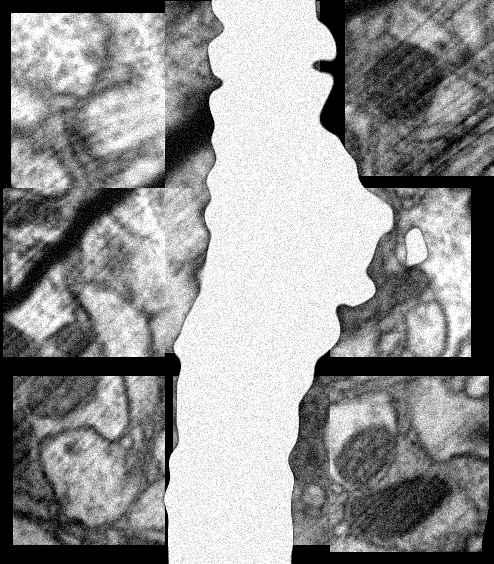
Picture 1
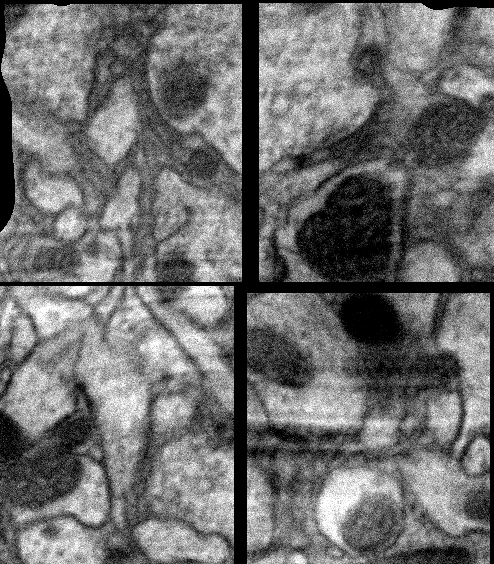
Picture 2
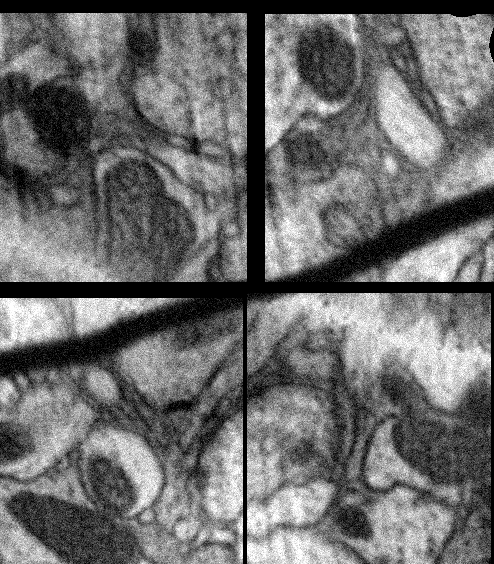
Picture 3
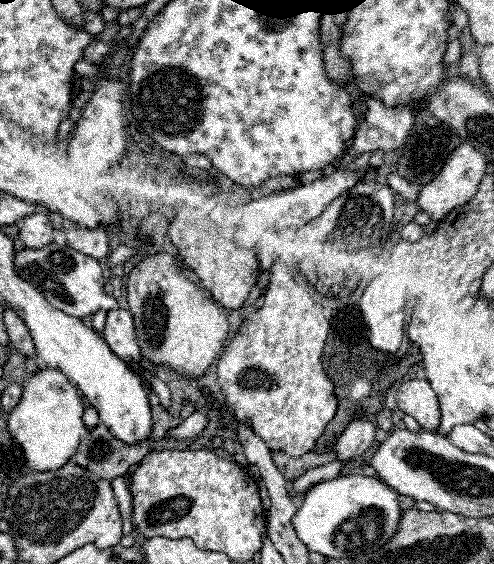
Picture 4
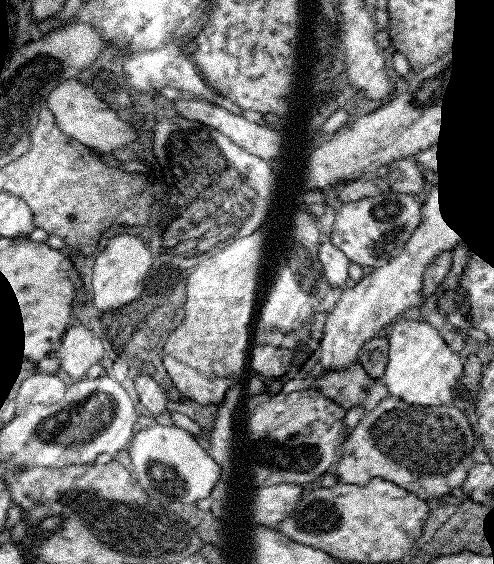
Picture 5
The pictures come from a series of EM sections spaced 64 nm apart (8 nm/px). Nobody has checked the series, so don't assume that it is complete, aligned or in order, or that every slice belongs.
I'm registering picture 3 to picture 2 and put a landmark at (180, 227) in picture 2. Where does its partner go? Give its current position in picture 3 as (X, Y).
(342, 238)

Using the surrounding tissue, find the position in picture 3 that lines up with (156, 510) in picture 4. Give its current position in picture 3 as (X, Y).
(324, 450)

